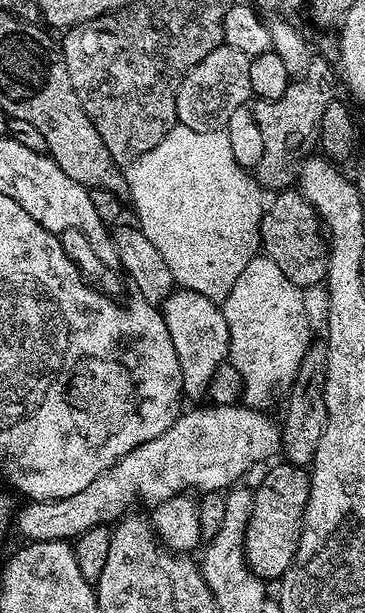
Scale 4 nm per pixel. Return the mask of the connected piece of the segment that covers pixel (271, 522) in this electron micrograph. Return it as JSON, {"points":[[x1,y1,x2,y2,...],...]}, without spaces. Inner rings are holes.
{"points":[[275,464,268,466,270,469,266,471,261,486,256,486,253,489,253,510,245,536,245,558,247,563,251,567,251,571,266,583,276,582,291,567,291,563,295,559,295,551,299,547,301,529,305,525,305,508,309,502,310,470,300,465]]}

